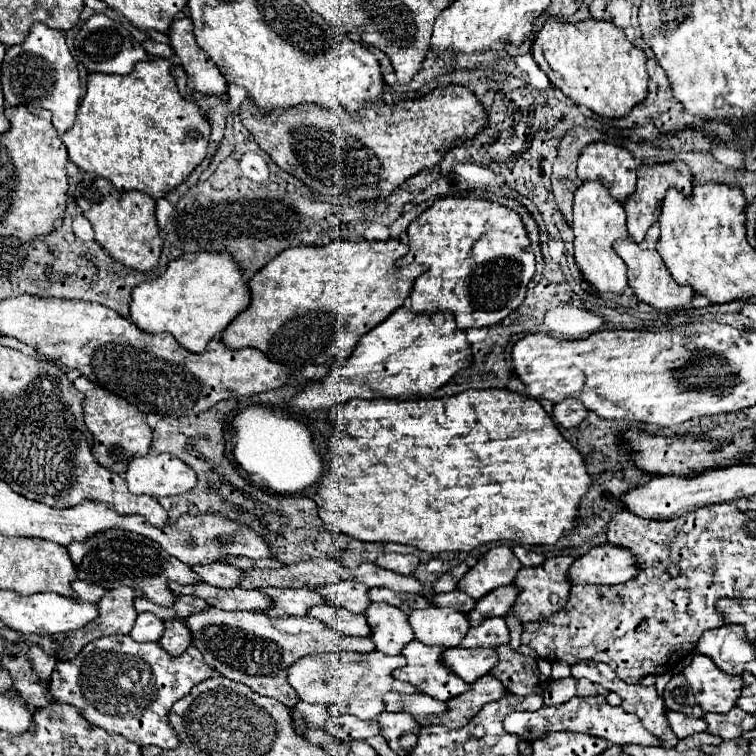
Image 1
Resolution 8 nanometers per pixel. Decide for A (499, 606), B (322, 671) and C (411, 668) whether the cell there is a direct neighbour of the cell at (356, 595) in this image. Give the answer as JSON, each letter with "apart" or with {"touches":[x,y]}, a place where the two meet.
{"A":"apart","B":"apart","C":"apart"}

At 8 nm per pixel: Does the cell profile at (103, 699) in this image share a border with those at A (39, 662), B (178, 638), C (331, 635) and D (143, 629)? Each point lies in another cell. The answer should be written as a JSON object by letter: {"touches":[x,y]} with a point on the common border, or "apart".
{"A":{"touches":[52,672]},"B":{"touches":[172,654]},"C":{"touches":[202,657]},"D":{"touches":[141,641]}}

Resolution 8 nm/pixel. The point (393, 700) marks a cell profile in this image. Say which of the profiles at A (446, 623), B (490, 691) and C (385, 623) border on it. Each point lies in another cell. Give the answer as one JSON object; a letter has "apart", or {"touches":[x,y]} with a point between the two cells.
{"A":"apart","B":{"touches":[435,714]},"C":"apart"}

